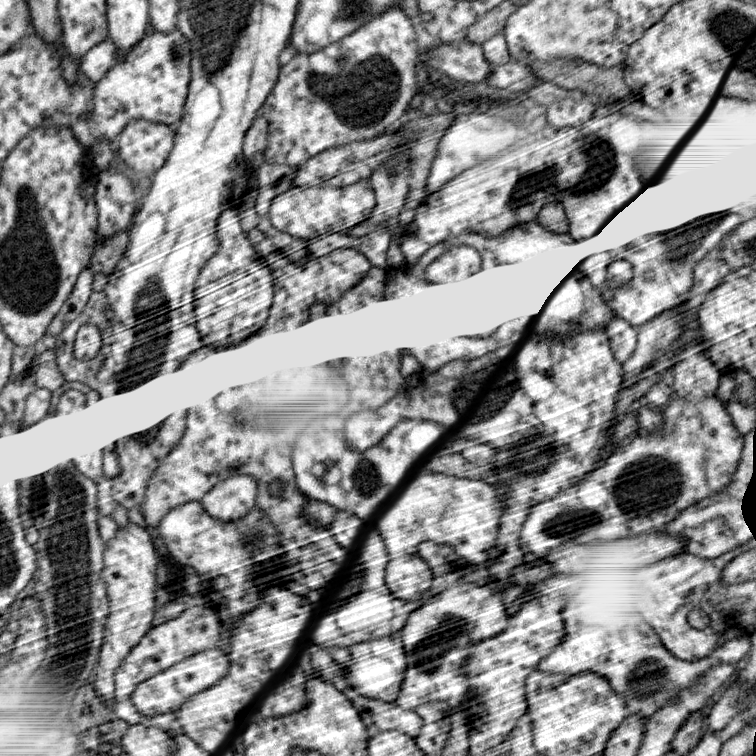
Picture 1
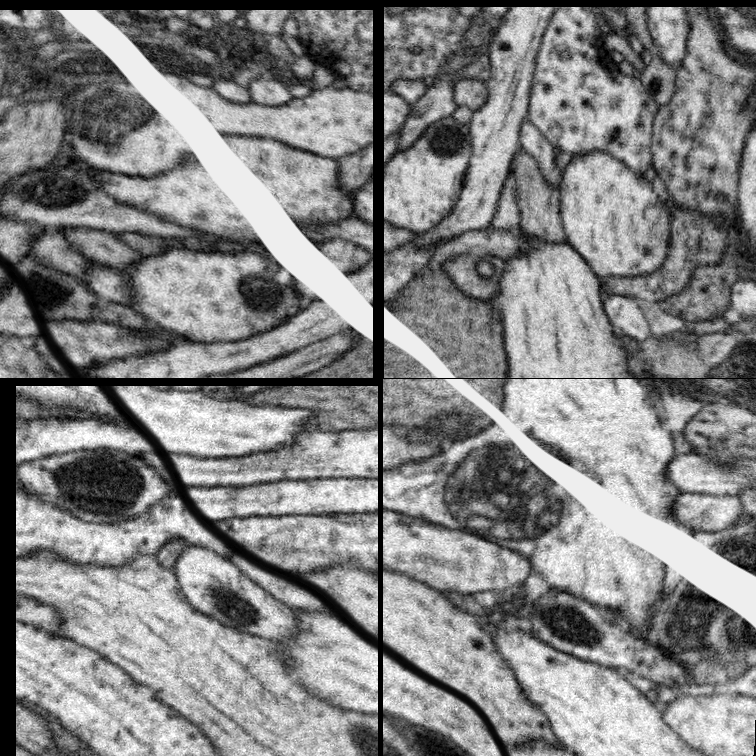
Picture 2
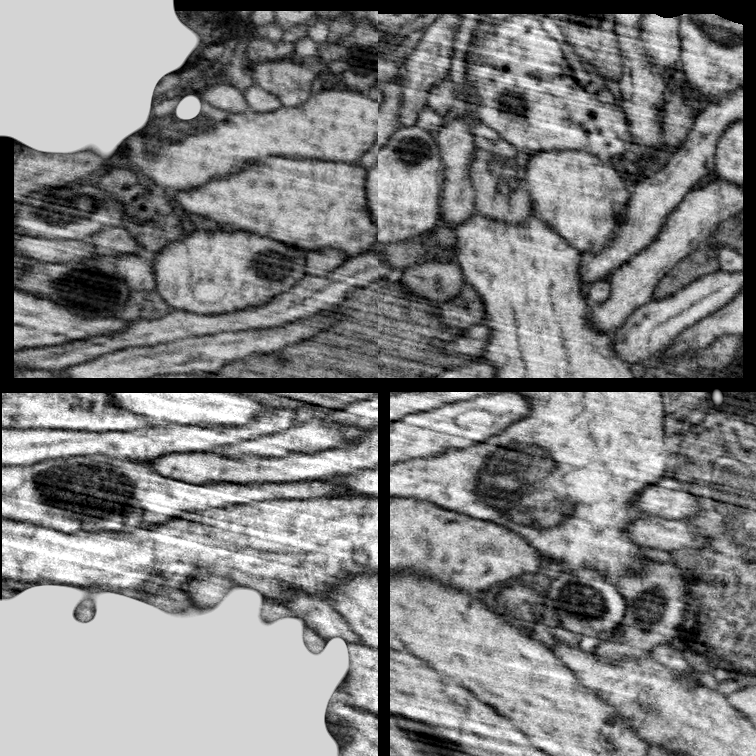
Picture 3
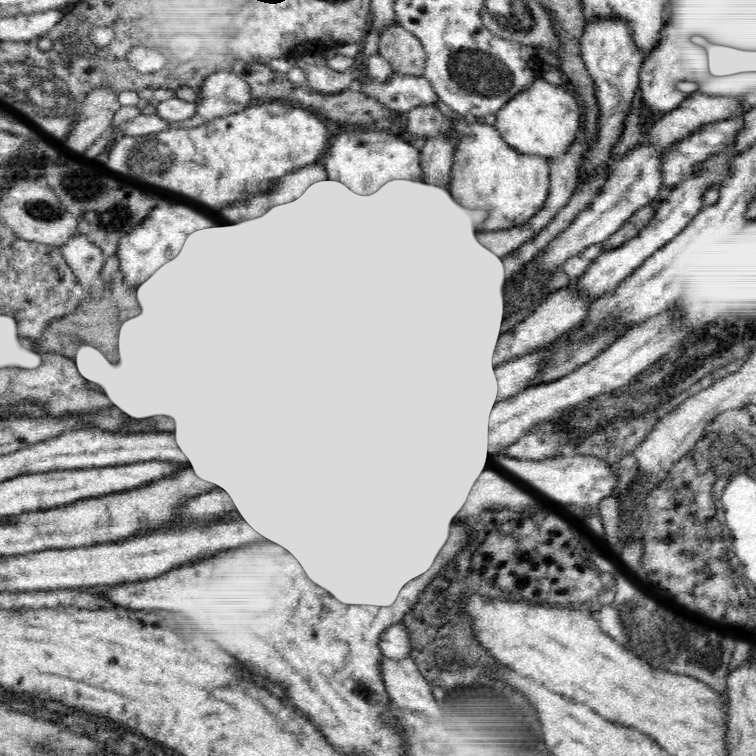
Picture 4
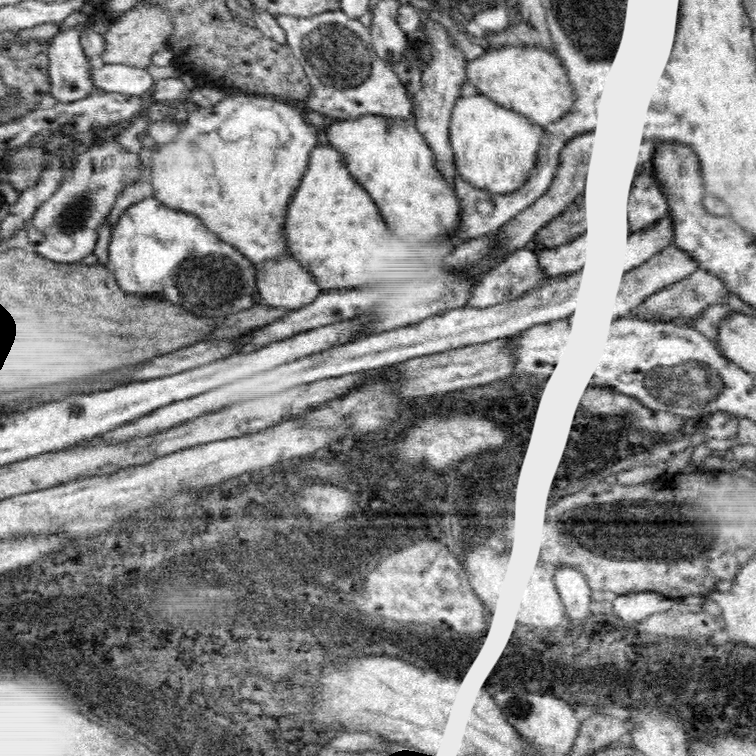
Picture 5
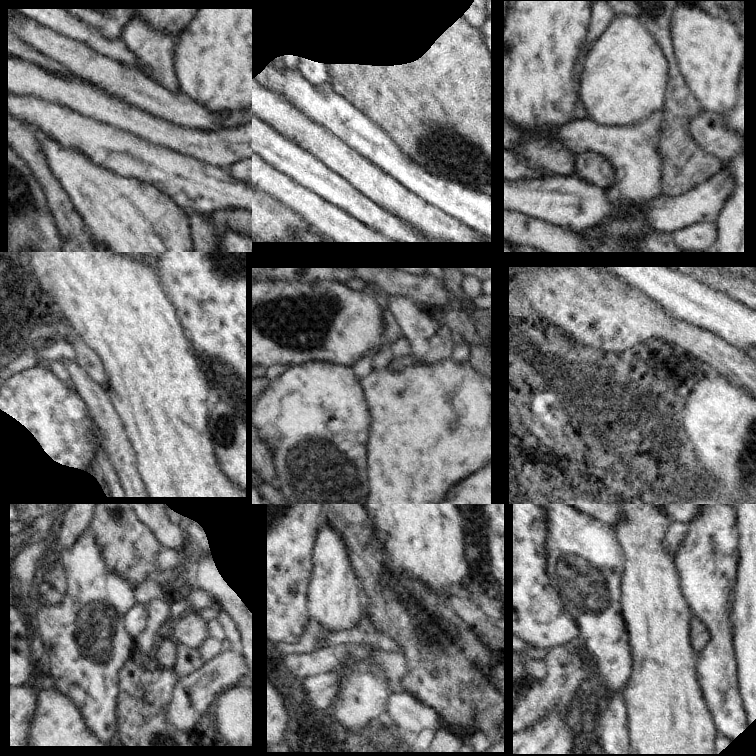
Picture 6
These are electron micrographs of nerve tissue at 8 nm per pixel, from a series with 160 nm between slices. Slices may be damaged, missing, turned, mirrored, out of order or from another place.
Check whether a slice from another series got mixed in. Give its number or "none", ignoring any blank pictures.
1

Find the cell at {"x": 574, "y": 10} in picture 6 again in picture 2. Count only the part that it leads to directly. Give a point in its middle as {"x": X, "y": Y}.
{"x": 416, "y": 189}

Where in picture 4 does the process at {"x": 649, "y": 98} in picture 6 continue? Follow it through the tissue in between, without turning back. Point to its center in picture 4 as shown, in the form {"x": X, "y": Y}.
{"x": 492, "y": 188}

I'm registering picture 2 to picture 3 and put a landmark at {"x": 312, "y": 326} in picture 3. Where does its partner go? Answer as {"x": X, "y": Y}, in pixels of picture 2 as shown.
{"x": 283, "y": 342}

